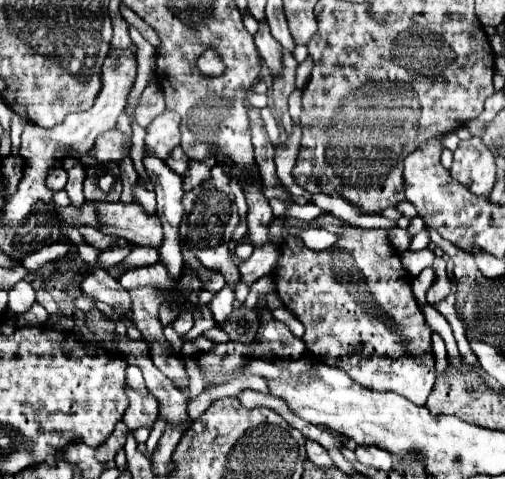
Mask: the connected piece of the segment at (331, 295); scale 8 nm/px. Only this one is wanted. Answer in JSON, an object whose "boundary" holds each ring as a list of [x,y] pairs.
{"boundary":[[[313,195],[313,203],[325,213],[311,223],[293,221],[293,227],[321,227],[337,233],[337,237],[343,239],[339,239],[331,249],[317,253],[307,249],[299,237],[285,235],[285,241],[281,245],[283,255],[275,269],[277,293],[283,299],[283,305],[305,325],[303,341],[309,353],[313,353],[327,365],[343,369],[359,385],[365,385],[369,389],[395,391],[417,405],[425,405],[427,401],[427,407],[433,411],[433,415],[443,413],[459,417],[463,409],[471,405],[471,397],[465,391],[467,383],[473,383],[473,389],[481,393],[485,391],[485,387],[469,365],[465,367],[465,373],[449,367],[449,377],[435,383],[431,329],[427,327],[419,307],[427,303],[426,292],[434,281],[432,268],[424,269],[409,283],[409,273],[405,271],[401,257],[393,251],[385,233],[385,229],[397,225],[395,221],[389,221],[381,215],[363,215],[341,197]]]}

